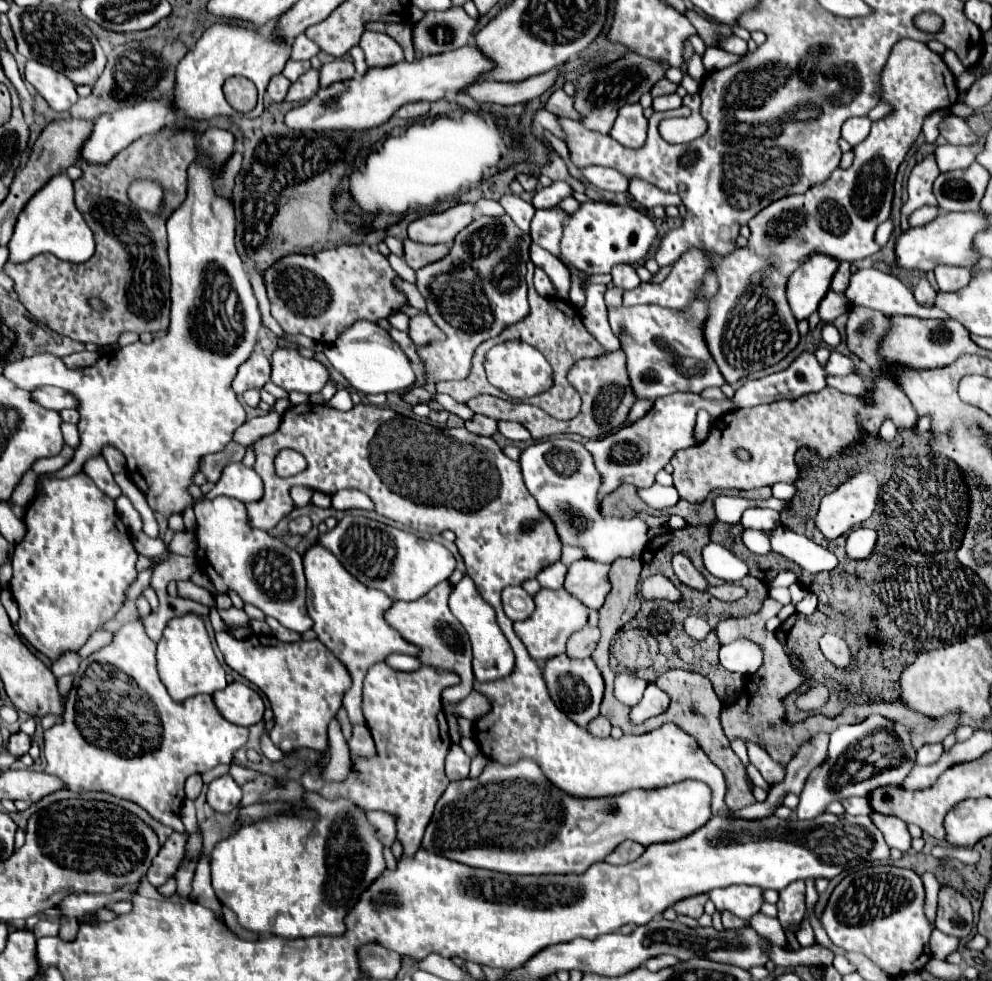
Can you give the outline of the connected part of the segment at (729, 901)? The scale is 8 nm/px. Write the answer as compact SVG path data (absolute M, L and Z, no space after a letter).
M732 885L726 889L714 889L710 893L710 899L716 905L716 913L730 911L732 915L746 921L752 915L756 915L764 903L762 889L750 885Z

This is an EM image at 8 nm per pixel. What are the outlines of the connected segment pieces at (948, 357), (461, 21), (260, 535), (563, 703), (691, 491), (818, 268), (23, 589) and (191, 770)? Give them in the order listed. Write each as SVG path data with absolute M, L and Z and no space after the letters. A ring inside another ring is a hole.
M894 315L892 327L882 341L880 355L886 359L900 361L910 367L918 369L932 369L932 367L946 367L952 361L958 359L958 355L964 355L964 325L960 325L956 319L918 319L918 317L906 317L906 315Z
M452 7L448 11L428 11L426 17L414 27L414 45L424 55L460 49L468 43L476 23L478 21L468 17L462 7Z
M228 497L198 501L194 505L194 513L198 521L196 563L198 563L198 569L202 569L212 581L212 585L216 587L216 593L234 591L240 595L244 603L258 607L266 617L274 617L276 621L280 621L284 627L292 631L306 633L308 629L312 629L312 619L308 617L308 611L306 611L306 577L302 567L302 555L296 549L290 549L282 539L276 539L266 531L250 527L246 505L242 501L228 499Z
M560 653L546 661L544 667L544 681L554 703L578 725L586 727L594 717L598 717L598 709L604 697L604 677L592 657L586 659L572 659L566 653Z
M886 375L876 379L872 397L874 405L868 405L860 397L844 395L832 387L826 387L800 399L780 399L768 405L730 411L714 421L704 443L682 449L672 457L674 487L682 499L698 503L704 501L714 489L760 489L766 485L772 487L780 481L794 483L794 477L798 477L794 455L800 447L810 447L818 451L822 459L830 459L842 453L842 447L856 441L862 431L876 435L886 417L890 417L900 429L918 423L912 403ZM738 449L748 451L750 459L738 459L734 455Z
M816 255L810 257L802 267L798 267L790 275L786 285L786 295L790 309L798 321L810 317L818 309L820 301L830 289L830 281L838 265L840 261L836 261L836 257Z
M82 471L74 477L68 477L68 479L44 479L42 481L42 493L32 501L32 505L28 505L26 509L26 527L28 527L28 533L24 537L22 543L16 545L16 551L14 551L14 557L12 557L12 567L14 567L14 577L10 581L10 591L18 603L18 609L20 609L20 619L18 619L18 633L36 649L40 651L42 655L46 655L50 661L56 661L60 659L64 653L68 651L78 651L86 641L88 637L102 625L106 623L108 619L112 619L116 615L116 611L122 607L124 603L124 591L128 589L128 585L136 579L136 559L138 559L138 553L130 541L130 531L128 527L118 519L116 515L116 507L114 507L114 501L110 497L106 497L102 491L98 491L98 487L94 485L92 479L88 479Z
M130 621L114 631L110 645L98 649L80 663L64 705L62 723L44 731L44 771L60 777L74 793L104 791L118 799L132 801L146 809L152 819L184 833L180 809L184 803L186 779L216 765L228 765L232 755L244 747L246 741L248 729L224 721L224 717L216 713L212 695L196 695L184 703L170 699L156 669L156 643L148 639L140 621Z

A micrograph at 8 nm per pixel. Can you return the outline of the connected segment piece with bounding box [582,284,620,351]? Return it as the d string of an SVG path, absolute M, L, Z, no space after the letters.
M592 284L586 289L586 305L582 309L582 319L586 329L610 351L620 347L620 339L612 333L608 319L606 319L606 303L604 303L606 285Z

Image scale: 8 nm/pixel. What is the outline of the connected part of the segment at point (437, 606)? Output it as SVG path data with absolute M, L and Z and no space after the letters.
M444 581L416 601L408 601L408 603L396 601L386 611L386 621L394 629L398 629L406 641L424 649L424 653L420 653L420 661L426 667L446 667L446 669L456 671L458 675L472 675L470 639L464 627L460 625L460 621L448 609L450 591L452 591L452 585Z

